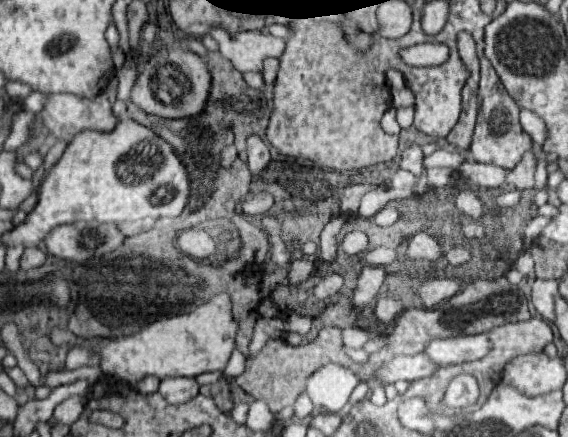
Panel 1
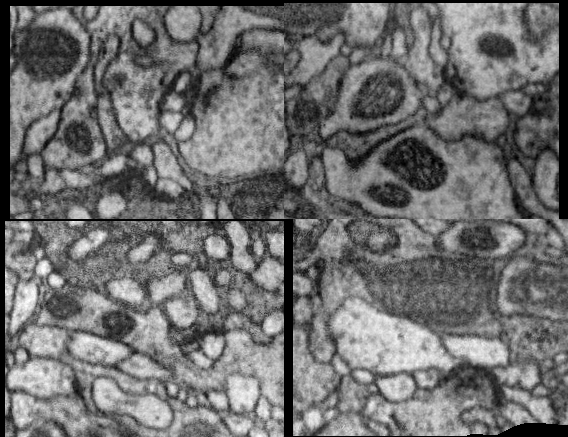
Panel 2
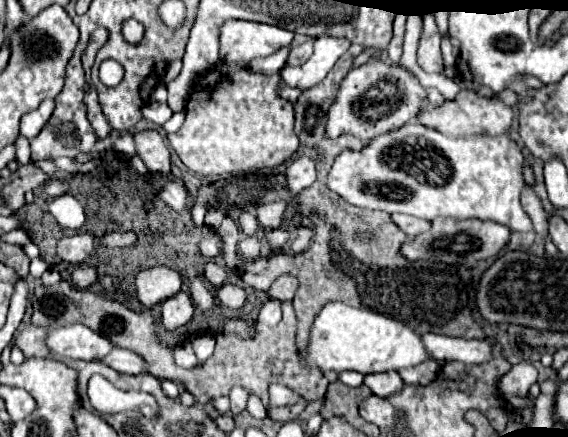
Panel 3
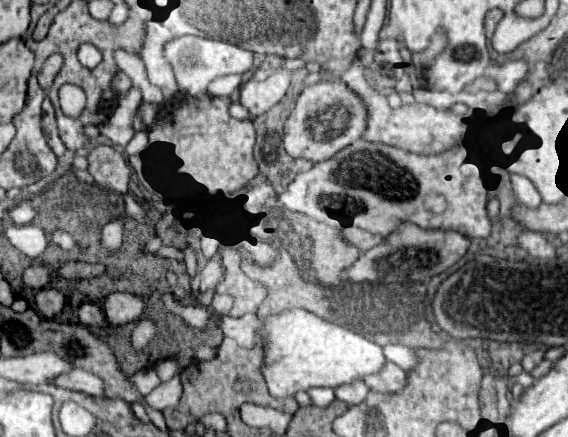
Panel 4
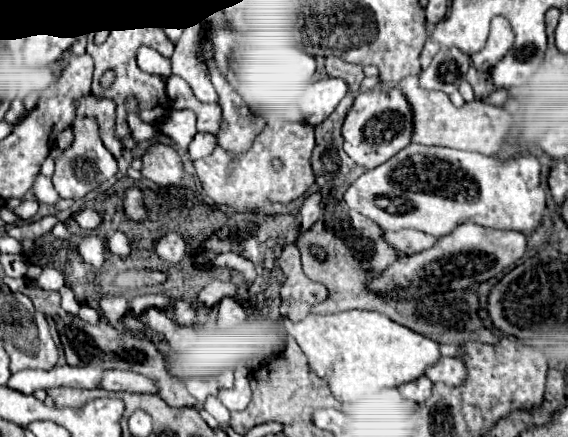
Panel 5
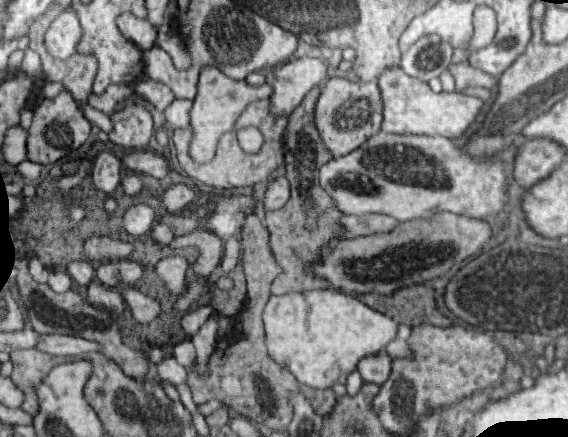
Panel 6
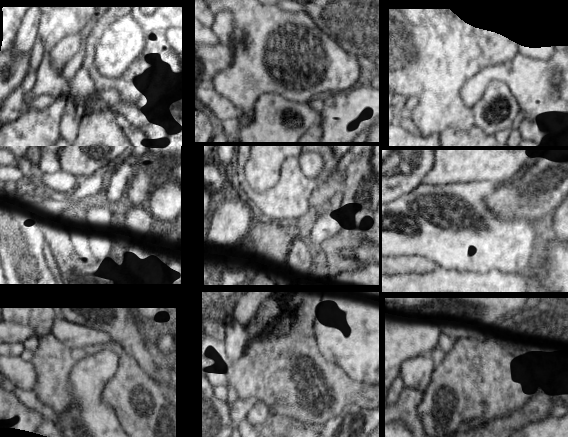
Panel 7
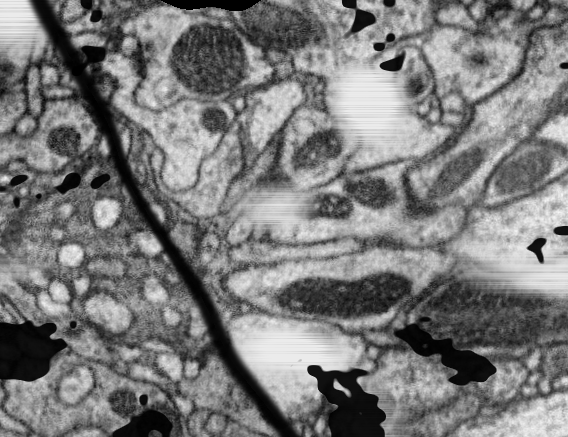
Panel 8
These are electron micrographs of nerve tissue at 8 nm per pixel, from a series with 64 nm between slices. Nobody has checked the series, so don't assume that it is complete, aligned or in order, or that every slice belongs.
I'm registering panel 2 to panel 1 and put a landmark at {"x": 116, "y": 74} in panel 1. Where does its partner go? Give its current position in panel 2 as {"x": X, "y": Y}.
{"x": 441, "y": 76}

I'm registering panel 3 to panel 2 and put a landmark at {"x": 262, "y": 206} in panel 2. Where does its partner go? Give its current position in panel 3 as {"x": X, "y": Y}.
{"x": 252, "y": 200}

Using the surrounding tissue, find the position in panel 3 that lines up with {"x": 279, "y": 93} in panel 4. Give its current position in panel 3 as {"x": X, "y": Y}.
{"x": 319, "y": 76}

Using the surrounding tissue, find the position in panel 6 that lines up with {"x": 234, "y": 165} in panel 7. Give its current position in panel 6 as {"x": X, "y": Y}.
{"x": 171, "y": 149}

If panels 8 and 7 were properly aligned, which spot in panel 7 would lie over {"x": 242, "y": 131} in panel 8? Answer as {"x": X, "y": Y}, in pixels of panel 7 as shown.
{"x": 317, "y": 135}

